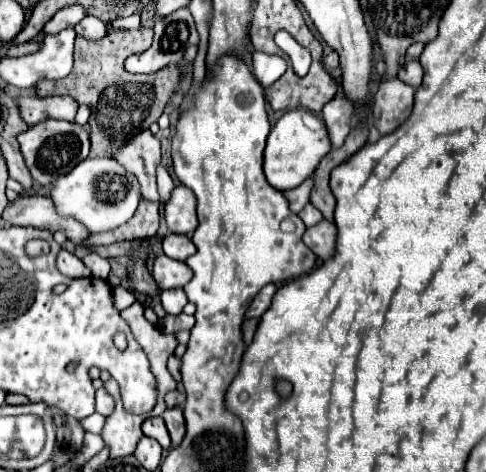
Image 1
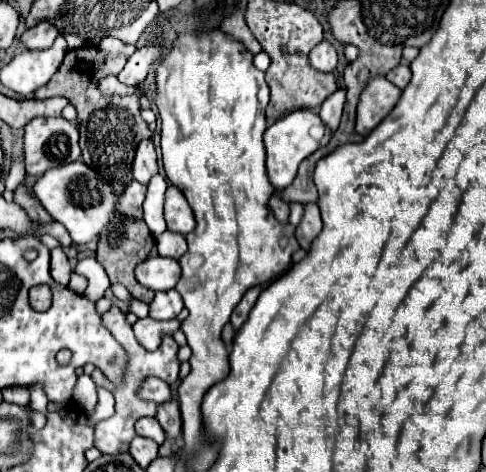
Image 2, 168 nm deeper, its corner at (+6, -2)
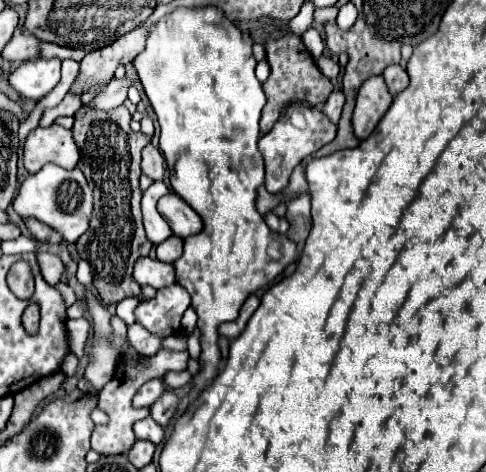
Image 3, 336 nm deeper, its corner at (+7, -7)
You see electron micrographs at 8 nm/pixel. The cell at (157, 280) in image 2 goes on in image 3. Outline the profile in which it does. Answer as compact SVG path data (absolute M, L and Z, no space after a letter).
M140 258L134 264L134 280L140 286L152 286L152 288L166 288L170 284L176 282L174 278L174 266L160 262L160 260L152 260L152 258Z

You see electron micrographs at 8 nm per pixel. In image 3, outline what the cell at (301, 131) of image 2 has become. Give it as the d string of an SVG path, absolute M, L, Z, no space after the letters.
M308 104L288 106L282 112L280 120L274 124L274 128L258 140L258 148L260 148L260 152L264 156L264 162L266 162L266 184L264 184L266 190L272 192L272 194L282 192L290 182L292 170L306 156L320 150L324 144L332 142L334 138L336 138L336 126L320 110L314 110Z

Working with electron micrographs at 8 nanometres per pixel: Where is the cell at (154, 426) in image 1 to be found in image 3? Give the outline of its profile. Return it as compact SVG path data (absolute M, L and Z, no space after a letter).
M144 418L134 424L134 432L138 440L150 440L154 444L160 444L164 440L164 430L160 424L156 424L152 418Z

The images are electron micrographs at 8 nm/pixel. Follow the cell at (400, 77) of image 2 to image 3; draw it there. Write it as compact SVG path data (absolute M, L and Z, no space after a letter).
M388 66L382 76L384 76L384 80L386 80L388 90L390 90L392 96L396 96L398 92L402 92L408 86L408 74L400 66Z

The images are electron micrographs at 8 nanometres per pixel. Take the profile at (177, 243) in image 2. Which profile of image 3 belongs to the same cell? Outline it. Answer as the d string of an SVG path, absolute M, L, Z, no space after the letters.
M178 236L166 238L164 242L160 242L156 246L156 254L158 254L158 260L172 264L176 258L182 256L182 238L178 238Z

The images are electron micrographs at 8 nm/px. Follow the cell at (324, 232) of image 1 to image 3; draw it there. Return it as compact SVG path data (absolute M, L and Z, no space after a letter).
M298 196L290 202L286 202L288 212L286 212L286 220L290 222L290 230L286 232L286 236L290 240L294 240L298 244L298 248L302 250L310 230L312 230L312 216L310 216L310 196Z

